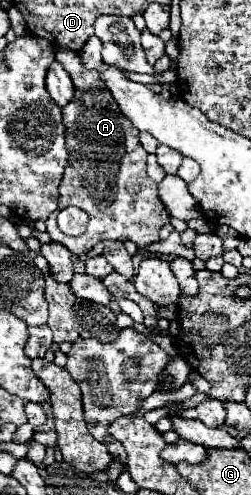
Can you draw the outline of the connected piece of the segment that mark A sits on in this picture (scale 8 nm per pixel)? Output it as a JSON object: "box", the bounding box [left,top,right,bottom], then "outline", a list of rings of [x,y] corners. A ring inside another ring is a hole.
{"box":[46,48,170,256],"outline":[[[58,48],[56,60],[66,68],[76,88],[74,98],[62,108],[68,164],[60,182],[58,210],[66,206],[80,206],[88,212],[90,222],[80,238],[72,238],[60,232],[56,226],[56,216],[52,214],[46,220],[48,234],[54,242],[62,242],[72,254],[78,256],[92,250],[100,240],[130,240],[138,248],[158,242],[160,228],[170,222],[170,214],[158,198],[156,184],[146,174],[148,154],[138,140],[138,128],[134,128],[120,112],[116,100],[100,78],[100,72],[82,66],[78,52]],[[122,204],[124,212],[118,212]]]}

